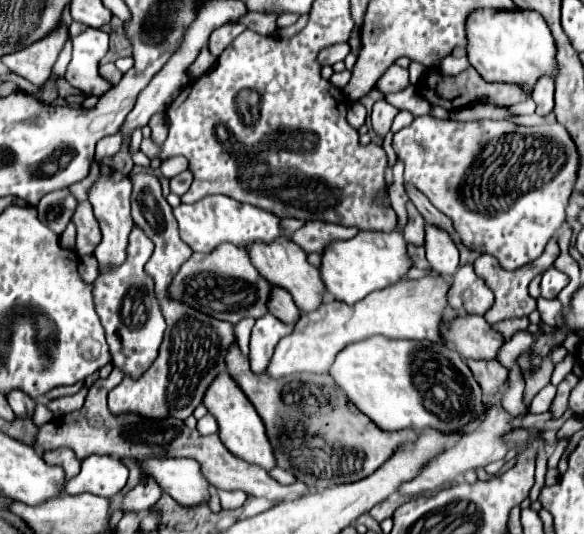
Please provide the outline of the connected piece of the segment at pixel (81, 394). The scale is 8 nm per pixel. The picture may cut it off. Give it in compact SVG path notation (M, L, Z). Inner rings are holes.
M82 387L76 395L70 395L70 397L60 397L60 399L52 399L48 403L48 409L54 413L54 415L66 415L70 411L76 411L84 405L84 399L88 395L88 387Z

